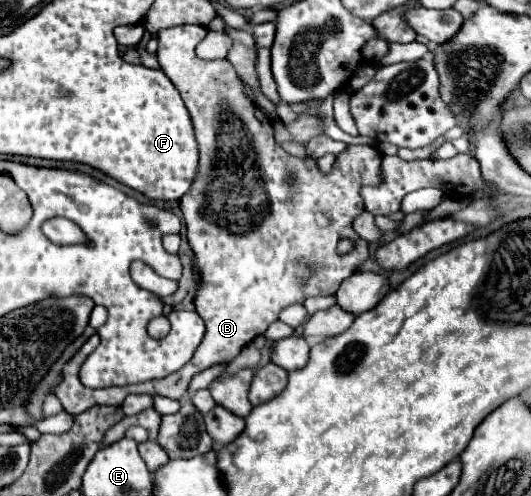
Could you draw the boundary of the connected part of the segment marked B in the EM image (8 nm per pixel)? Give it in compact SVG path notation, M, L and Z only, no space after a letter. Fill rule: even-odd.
M179 25L163 29L157 35L159 39L157 59L161 71L171 79L171 83L181 93L185 107L191 115L199 147L197 181L193 181L193 189L189 189L189 193L181 197L181 211L187 225L187 239L195 253L195 265L201 275L199 289L195 295L195 311L205 321L207 327L205 337L197 353L193 355L191 363L187 363L173 375L167 375L165 379L141 385L127 385L127 387L89 389L79 381L79 367L99 343L99 337L91 335L85 341L85 345L65 363L63 379L53 389L53 393L63 403L63 411L71 415L83 413L85 409L91 409L95 405L119 407L129 393L149 393L149 395L163 395L169 399L183 399L193 375L213 365L233 361L247 343L251 343L257 335L263 335L265 329L273 321L277 321L281 309L293 303L303 303L307 297L337 293L339 285L369 257L369 243L355 233L353 219L363 213L363 199L359 195L359 189L363 185L369 185L371 181L379 181L379 165L381 165L379 151L371 145L349 145L345 151L337 155L333 169L329 173L319 171L317 159L313 157L289 155L275 141L271 119L245 95L243 83L239 81L233 65L227 59L205 61L195 55L195 47L206 34L207 31L202 26ZM339 239L351 239L357 245L357 249L341 257L337 253Z

